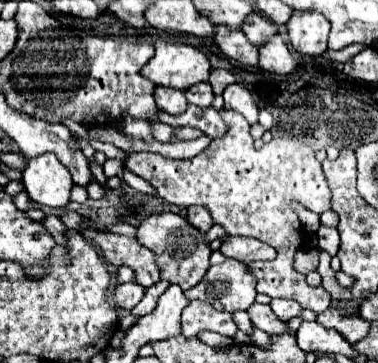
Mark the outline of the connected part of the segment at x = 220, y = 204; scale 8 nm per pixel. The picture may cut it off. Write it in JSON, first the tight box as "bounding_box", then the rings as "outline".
{"bounding_box":[126,108,332,314],"outline":[[[222,108],[220,116],[224,118],[224,124],[228,126],[224,138],[214,138],[210,142],[210,146],[204,152],[200,152],[198,156],[194,156],[190,160],[172,160],[162,154],[138,152],[138,154],[130,154],[130,158],[126,160],[126,168],[132,170],[136,176],[144,178],[148,184],[152,184],[156,194],[162,200],[166,200],[168,204],[176,204],[176,206],[184,206],[184,208],[206,206],[212,212],[214,222],[226,228],[228,236],[258,238],[258,240],[270,244],[272,248],[276,248],[276,252],[278,252],[276,260],[252,262],[248,266],[252,270],[252,274],[258,278],[256,290],[260,294],[268,294],[270,298],[292,298],[292,300],[300,302],[302,308],[310,308],[316,314],[324,312],[330,304],[330,294],[322,286],[320,288],[308,286],[306,276],[296,272],[292,266],[294,254],[302,246],[302,228],[300,228],[300,220],[298,220],[298,214],[292,208],[292,204],[300,204],[312,212],[330,210],[330,196],[332,194],[328,190],[322,166],[314,156],[314,150],[296,138],[274,138],[268,144],[264,144],[260,150],[256,150],[254,140],[250,136],[250,124],[246,122],[244,116],[240,116],[228,108]]]}

